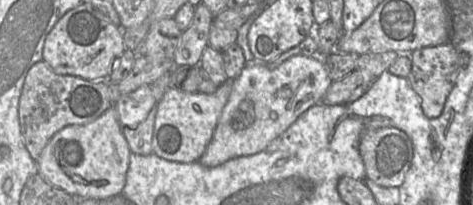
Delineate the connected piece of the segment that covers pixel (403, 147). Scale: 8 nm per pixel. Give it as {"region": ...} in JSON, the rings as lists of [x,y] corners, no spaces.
{"region":[[[395,127],[362,132],[359,152],[366,177],[382,187],[400,187],[413,159],[410,137]]]}

